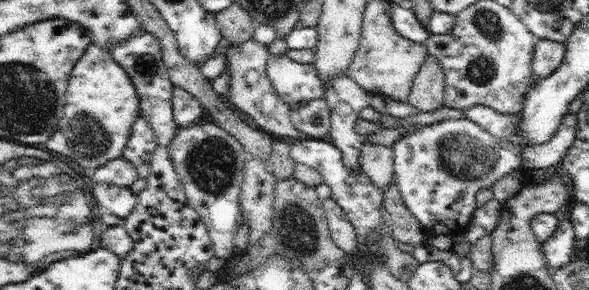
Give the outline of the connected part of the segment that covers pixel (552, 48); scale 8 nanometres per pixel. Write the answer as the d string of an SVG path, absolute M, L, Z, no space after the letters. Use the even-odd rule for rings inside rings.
M537 39L532 73L537 82L551 76L563 62L566 47L549 39Z

